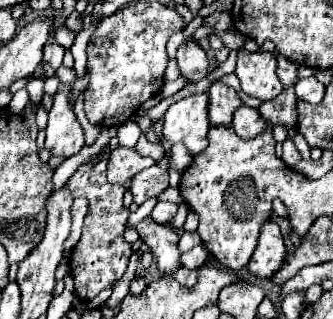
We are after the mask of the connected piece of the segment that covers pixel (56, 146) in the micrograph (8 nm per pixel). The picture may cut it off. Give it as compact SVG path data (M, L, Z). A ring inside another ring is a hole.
M59 84L53 108L49 110L49 124L47 124L47 138L45 138L45 148L53 156L61 156L61 158L75 156L85 146L83 128L67 102L69 90L71 84Z

